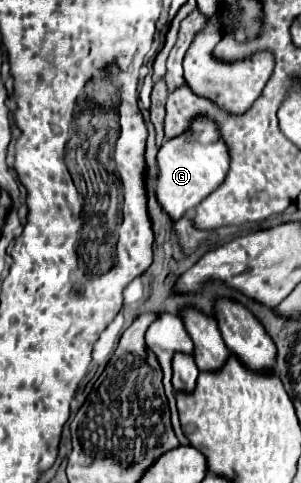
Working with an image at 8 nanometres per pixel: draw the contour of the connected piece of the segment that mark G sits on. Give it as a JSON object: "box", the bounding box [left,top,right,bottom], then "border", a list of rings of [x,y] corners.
{"box":[154,118,230,220],"border":[[[200,118],[192,122],[186,134],[164,142],[156,156],[156,162],[158,162],[158,176],[154,188],[156,200],[168,218],[180,220],[188,210],[198,206],[202,198],[206,198],[212,190],[216,190],[222,184],[228,172],[230,156],[226,144],[220,140],[214,122],[208,118]]]}

